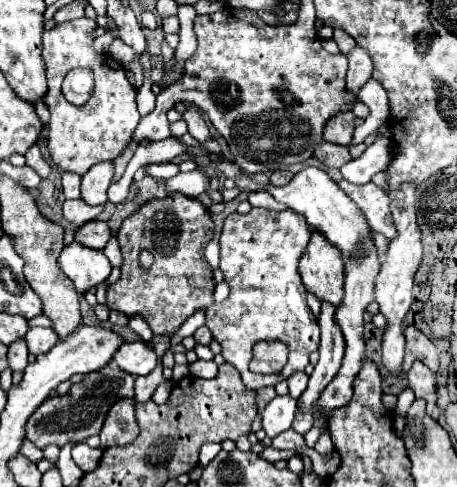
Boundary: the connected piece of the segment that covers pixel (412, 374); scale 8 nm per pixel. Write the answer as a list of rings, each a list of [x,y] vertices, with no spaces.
[[[416,361],[416,365],[412,365],[412,369],[408,371],[408,383],[414,389],[416,397],[426,399],[426,403],[428,403],[426,411],[428,411],[428,415],[432,415],[436,409],[436,399],[438,399],[434,373],[422,361]]]

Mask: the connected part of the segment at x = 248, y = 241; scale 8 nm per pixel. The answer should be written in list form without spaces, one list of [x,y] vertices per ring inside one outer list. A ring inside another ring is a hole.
[[[252,209],[248,215],[232,213],[224,223],[220,235],[220,269],[224,281],[230,285],[230,295],[226,301],[216,303],[206,311],[206,327],[222,345],[224,359],[240,371],[248,389],[256,391],[266,385],[276,385],[292,373],[304,371],[310,363],[310,353],[318,349],[320,327],[306,303],[306,289],[298,273],[298,261],[310,235],[312,231],[304,225],[304,217],[292,209]],[[262,339],[278,339],[288,345],[288,365],[280,373],[250,373],[248,365],[252,361],[252,345]]]

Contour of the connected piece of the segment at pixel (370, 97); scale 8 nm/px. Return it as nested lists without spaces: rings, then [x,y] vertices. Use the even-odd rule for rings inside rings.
[[[370,77],[370,79],[366,81],[366,85],[360,89],[358,99],[360,99],[362,103],[366,103],[372,113],[370,113],[370,117],[368,117],[362,125],[356,127],[354,139],[351,141],[353,145],[364,143],[364,139],[366,139],[374,129],[378,129],[382,123],[386,123],[386,117],[388,117],[388,95],[386,95],[386,89],[384,89],[382,83],[376,81],[374,77]]]

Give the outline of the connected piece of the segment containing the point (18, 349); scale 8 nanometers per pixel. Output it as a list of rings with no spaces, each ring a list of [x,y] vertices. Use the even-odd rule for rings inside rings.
[[[24,339],[12,343],[8,347],[8,361],[10,361],[10,367],[12,371],[24,371],[26,365],[28,365],[28,347],[24,343]]]

